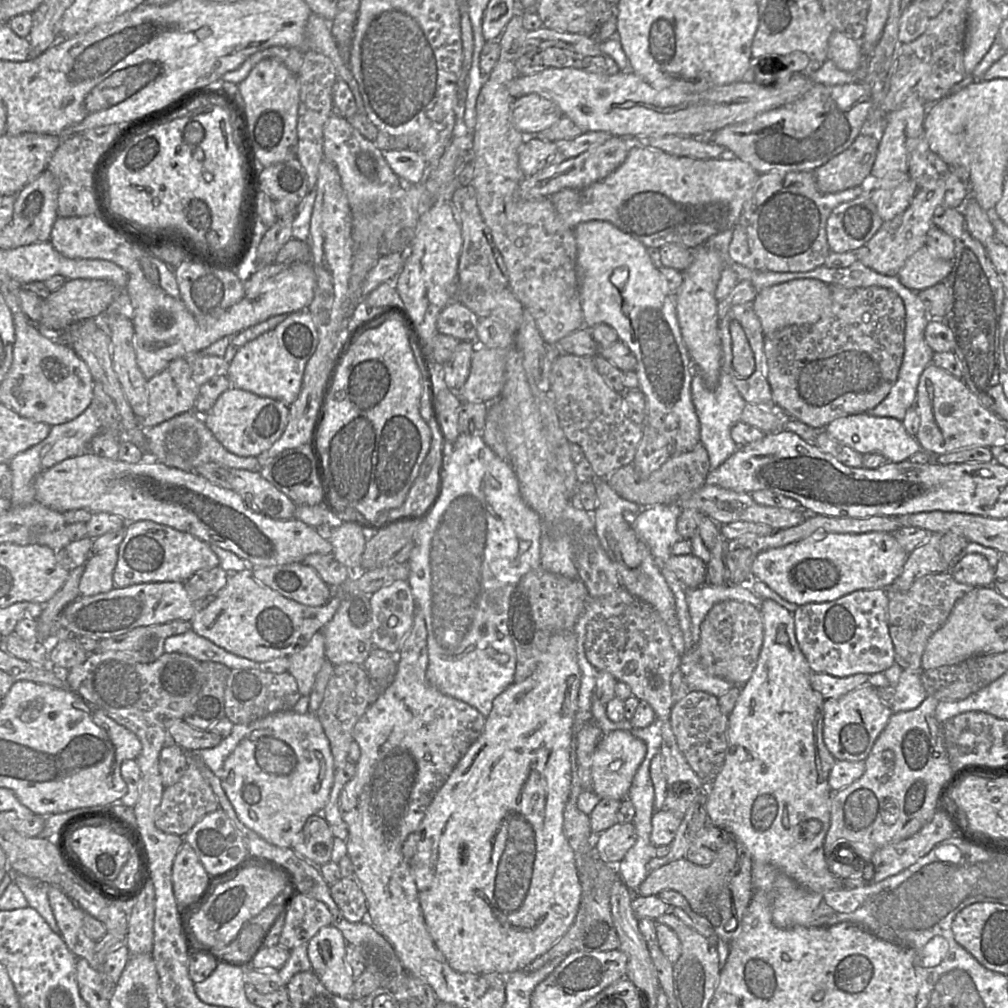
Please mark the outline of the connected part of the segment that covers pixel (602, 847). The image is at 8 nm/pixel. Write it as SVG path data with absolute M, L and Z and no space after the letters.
M616 822L594 837L599 858L607 865L617 865L636 842L636 830L632 822Z

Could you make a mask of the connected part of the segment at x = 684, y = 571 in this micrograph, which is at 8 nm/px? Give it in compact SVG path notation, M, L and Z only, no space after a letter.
M671 555L665 566L670 569L687 589L707 582L707 564L692 555Z

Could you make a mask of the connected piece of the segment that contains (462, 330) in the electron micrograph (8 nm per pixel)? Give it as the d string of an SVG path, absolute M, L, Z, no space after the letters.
M458 301L449 303L439 314L437 331L460 341L476 342L480 318Z

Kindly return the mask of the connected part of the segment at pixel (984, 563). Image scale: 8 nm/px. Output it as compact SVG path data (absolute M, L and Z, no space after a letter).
M971 553L953 566L950 572L957 582L977 588L992 586L995 569L984 556Z

